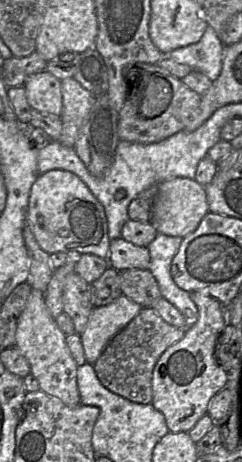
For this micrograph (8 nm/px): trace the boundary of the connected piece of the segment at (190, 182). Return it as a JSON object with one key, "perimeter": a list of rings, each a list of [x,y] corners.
{"perimeter":[[[175,177],[158,184],[158,193],[152,208],[151,224],[157,233],[184,238],[197,229],[208,212],[205,187],[195,179]]]}

